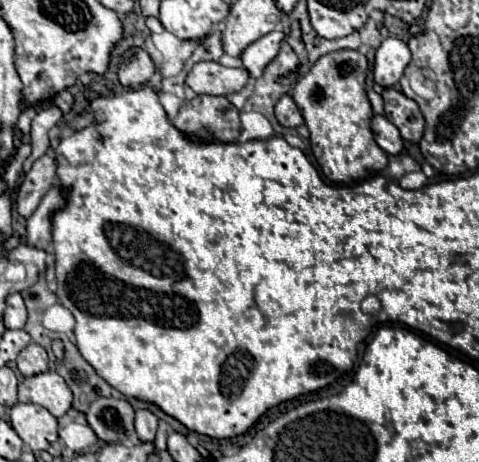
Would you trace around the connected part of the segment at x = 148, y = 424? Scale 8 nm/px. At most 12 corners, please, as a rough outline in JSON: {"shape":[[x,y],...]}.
{"shape":[[149,410],[135,414],[139,442],[153,442],[157,416]]}

